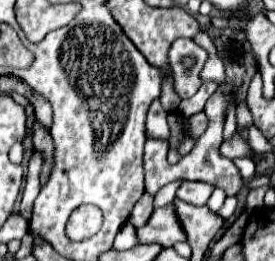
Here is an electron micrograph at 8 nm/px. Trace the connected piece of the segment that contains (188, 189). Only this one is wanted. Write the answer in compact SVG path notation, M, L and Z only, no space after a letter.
M184 181L176 193L178 199L192 203L192 205L206 205L208 197L212 195L214 185L204 183L204 181Z

